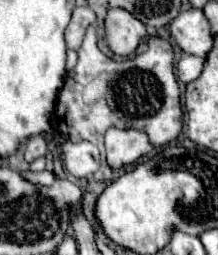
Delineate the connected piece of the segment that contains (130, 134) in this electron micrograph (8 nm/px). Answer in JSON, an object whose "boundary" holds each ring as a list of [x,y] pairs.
{"boundary":[[[110,128],[106,132],[106,154],[108,154],[108,166],[112,170],[134,164],[150,150],[152,144],[148,142],[148,136],[140,130]]]}

